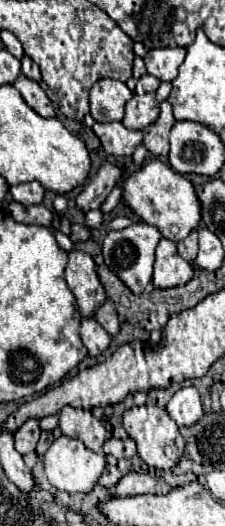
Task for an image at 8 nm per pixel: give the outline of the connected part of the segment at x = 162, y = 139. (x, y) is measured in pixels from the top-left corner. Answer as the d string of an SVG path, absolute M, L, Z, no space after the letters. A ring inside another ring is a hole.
M167 101L161 103L161 113L159 113L159 119L147 127L143 131L145 139L143 139L143 145L149 149L149 153L153 153L155 157L165 157L169 153L169 131L175 123L175 117L173 117L173 111L171 111L171 105Z

